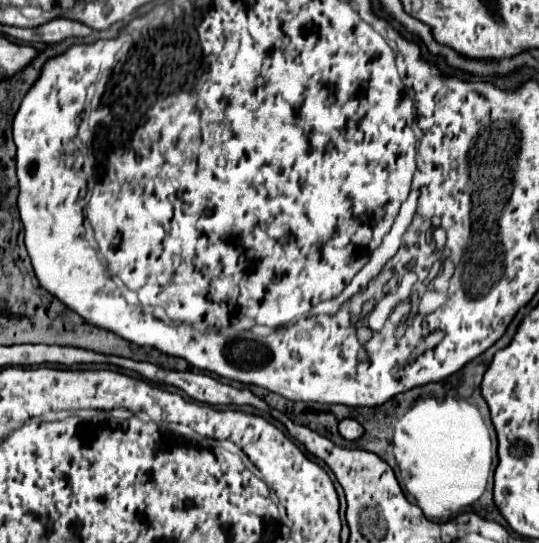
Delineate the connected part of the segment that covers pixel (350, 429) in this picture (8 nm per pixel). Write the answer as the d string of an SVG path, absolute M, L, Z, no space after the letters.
M342 419L342 421L338 423L338 431L340 431L340 435L342 435L344 439L348 439L348 441L354 441L354 439L358 439L358 437L364 433L362 425L360 425L358 421L354 421L354 419Z

